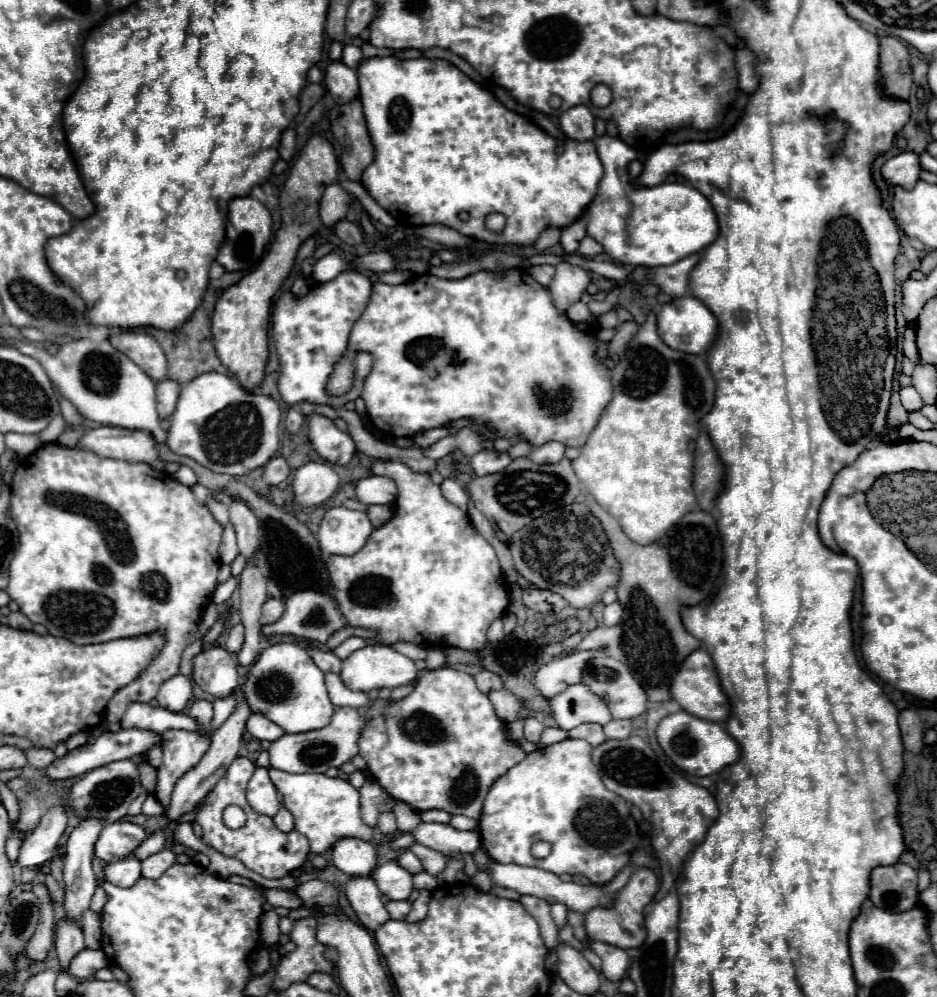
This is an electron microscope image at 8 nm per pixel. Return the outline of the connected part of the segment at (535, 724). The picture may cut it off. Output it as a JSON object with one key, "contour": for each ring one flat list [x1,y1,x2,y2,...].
{"contour":[[535,717,525,719,525,737,527,737,527,741,537,743,541,731,543,731,543,723,539,719,535,719]]}

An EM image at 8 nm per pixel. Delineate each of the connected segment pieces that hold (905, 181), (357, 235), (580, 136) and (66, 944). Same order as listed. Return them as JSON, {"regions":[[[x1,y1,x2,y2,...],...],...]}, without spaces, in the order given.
{"regions":[[[903,151,897,157,891,157,881,167,881,175,887,179,887,183,901,185,905,189,915,187,915,183,919,181,919,173,921,173,919,155,913,151]],[[339,221,335,225,335,233,337,237,341,237,343,243,351,245,351,247,357,247,363,243,363,231,357,223,349,223,349,221]],[[577,105,561,113,559,125,569,139,591,141,595,137,595,119,585,105]],[[63,917,55,929,55,949,63,969,67,969,69,961,83,949,83,929,79,921]]]}

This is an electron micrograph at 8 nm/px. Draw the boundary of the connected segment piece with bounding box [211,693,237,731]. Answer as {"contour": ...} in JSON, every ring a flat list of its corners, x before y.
{"contour":[[233,693,227,699,215,699,213,701,215,715,213,715,213,721,211,721,211,731,217,731,225,723,225,719,231,715,231,711,235,707,235,701,237,701,237,693]]}

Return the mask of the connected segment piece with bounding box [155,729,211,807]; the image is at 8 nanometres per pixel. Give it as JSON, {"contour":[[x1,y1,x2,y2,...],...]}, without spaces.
{"contour":[[169,729,161,737,163,763,157,767,155,797,163,807,169,807,177,779,191,771,203,759,203,753,207,753,207,749,211,747,211,737,179,729]]}

